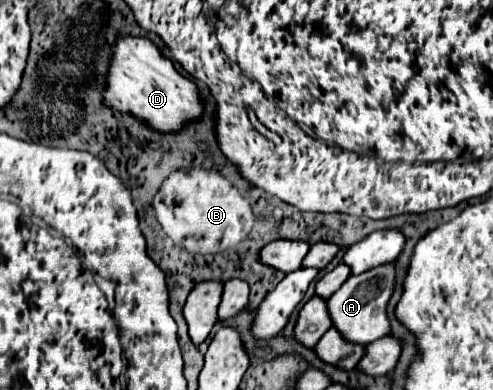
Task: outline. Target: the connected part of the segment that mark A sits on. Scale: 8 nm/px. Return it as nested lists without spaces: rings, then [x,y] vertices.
[[[392,262],[386,266],[378,266],[378,270],[370,270],[366,274],[348,278],[326,302],[332,326],[342,334],[342,338],[346,342],[352,344],[360,344],[360,346],[368,346],[376,340],[380,340],[382,336],[388,334],[390,324],[388,324],[388,316],[386,316],[386,304],[392,296],[392,288],[394,288],[394,266]]]

